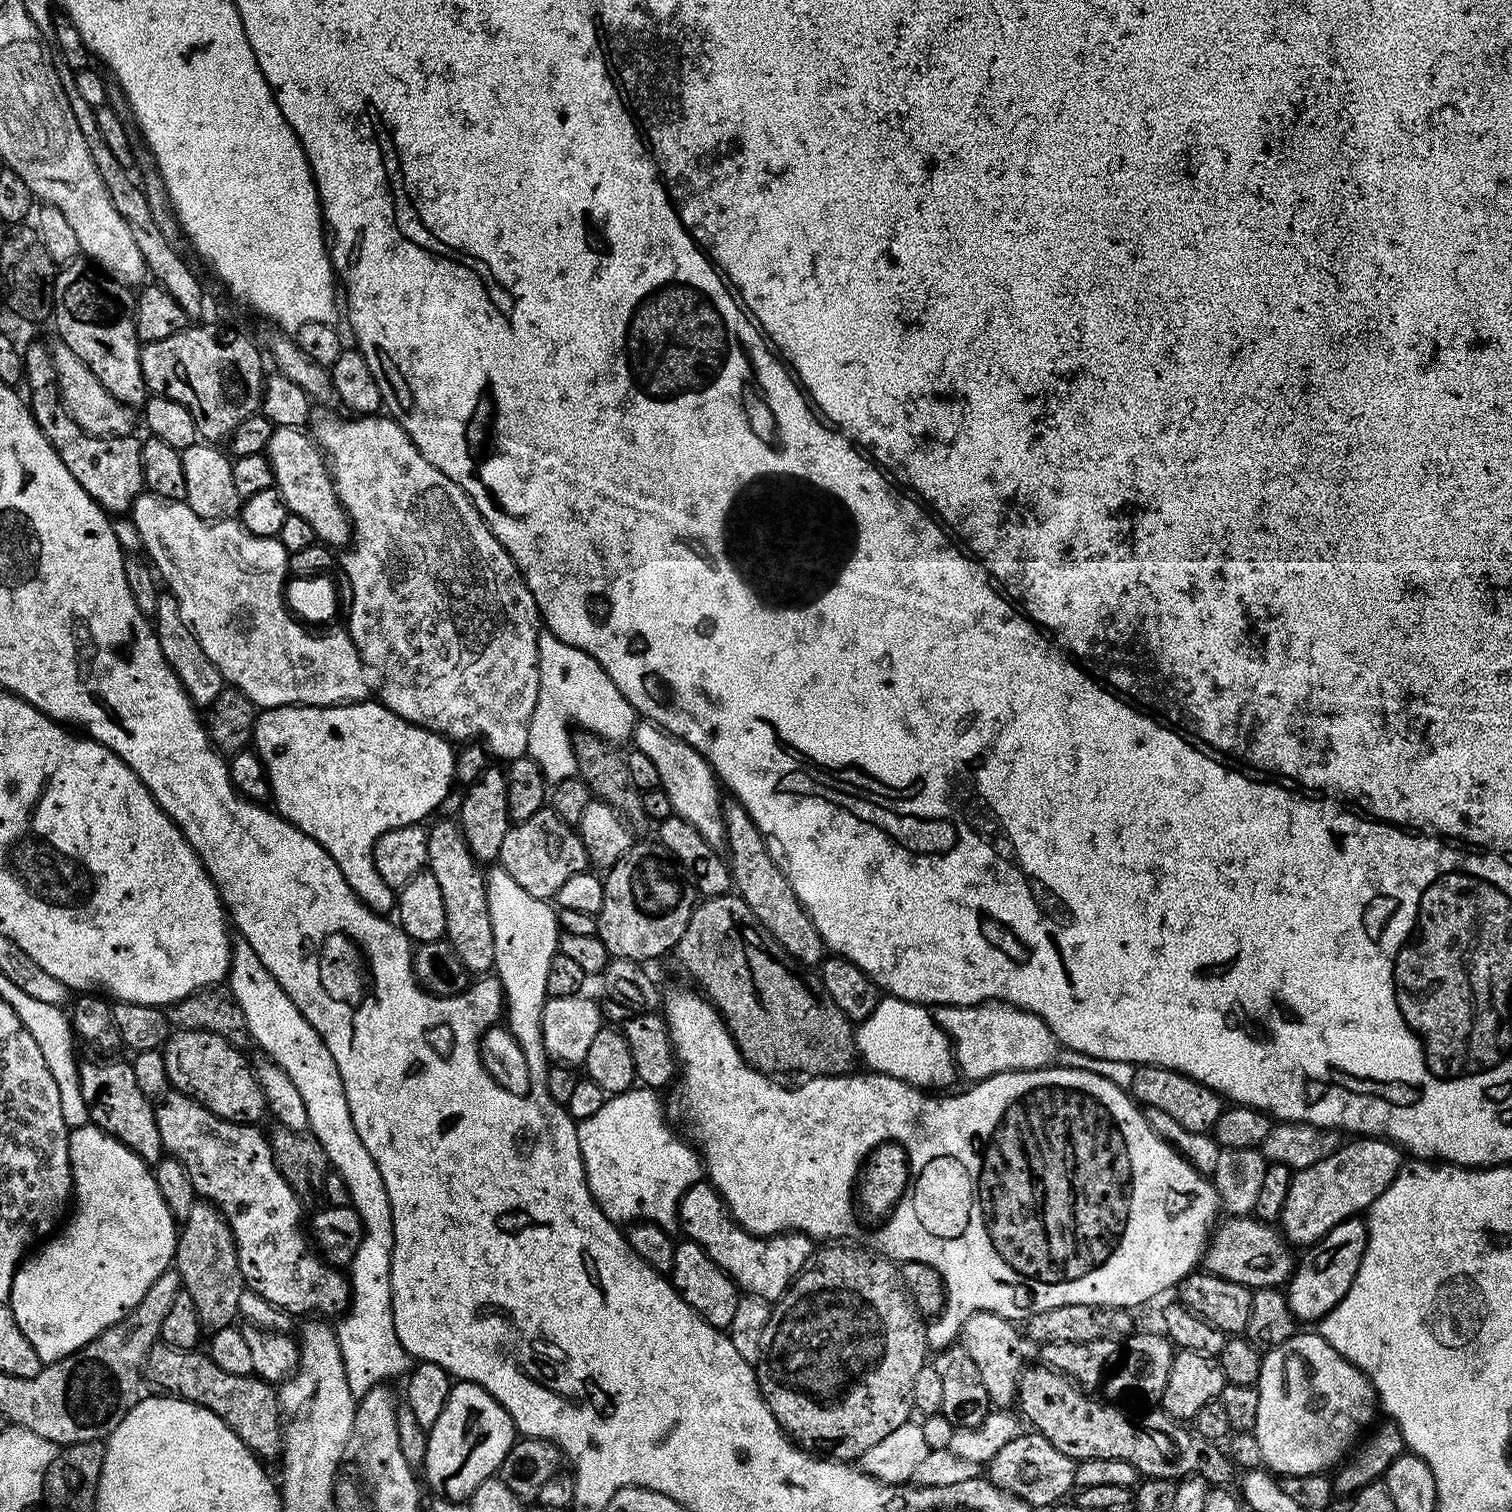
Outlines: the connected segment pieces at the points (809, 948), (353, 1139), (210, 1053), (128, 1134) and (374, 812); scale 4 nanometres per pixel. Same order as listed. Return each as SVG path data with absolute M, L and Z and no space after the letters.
M732 798L725 803L724 824L728 835L726 852L730 857L735 891L744 899L746 906L750 906L750 910L754 910L756 921L778 941L782 950L786 950L786 954L793 956L799 964L819 965L826 956L824 939L818 934L818 930L811 918L808 917L808 912L802 906L802 902L798 902L785 869L778 863L777 857L775 860L768 853L769 841L764 833L758 830L758 826L750 818L750 814L746 814L746 810L741 806L739 800Z
M239 938L231 941L232 961L228 963L226 988L233 1000L242 1010L246 1018L249 1037L261 1048L267 1059L273 1060L286 1074L290 1074L290 1082L298 1086L298 1094L302 1094L302 1102L306 1102L306 1114L308 1115L308 1127L311 1135L326 1150L329 1165L346 1182L352 1199L351 1207L362 1218L364 1237L354 1254L351 1264L347 1265L346 1275L352 1289L352 1299L346 1309L346 1314L339 1317L335 1325L336 1341L342 1350L342 1362L346 1366L346 1382L350 1385L350 1394L357 1398L365 1396L372 1388L379 1388L391 1376L403 1377L410 1368L408 1351L398 1342L398 1334L394 1334L394 1318L392 1317L392 1287L390 1286L390 1274L392 1273L392 1247L394 1246L394 1230L392 1229L392 1211L390 1210L390 1198L386 1186L382 1182L382 1174L370 1158L370 1150L362 1146L362 1138L358 1138L358 1130L354 1130L354 1122L350 1118L350 1106L346 1102L346 1094L342 1086L342 1078L338 1074L338 1066L334 1066L334 1058L330 1050L322 1042L322 1038L302 1018L298 1006L290 1002L286 990L278 986L278 982L262 966L258 954L250 946L250 942Z
M185 1028L173 1031L162 1049L169 1085L175 1091L194 1098L199 1104L206 1106L206 1110L218 1114L223 1120L229 1120L235 1124L256 1124L259 1116L265 1115L266 1112L264 1095L256 1080L253 1065L247 1064L240 1052L243 1051L239 1047L233 1046L226 1038L213 1032L186 1030Z
M92 1058L96 1060L79 1061L80 1089L82 1102L88 1107L88 1119L93 1126L113 1136L122 1146L134 1150L149 1166L164 1159L166 1153L162 1146L162 1134L158 1134L156 1109L153 1101L142 1094L138 1081L134 1079L131 1063L116 1058Z
M369 698L355 704L287 704L263 709L256 718L251 747L264 763L275 811L334 858L352 893L369 910L391 913L396 906L397 893L382 882L372 848L386 830L427 821L427 816L447 798L456 780L453 741L417 724L407 724L385 704Z

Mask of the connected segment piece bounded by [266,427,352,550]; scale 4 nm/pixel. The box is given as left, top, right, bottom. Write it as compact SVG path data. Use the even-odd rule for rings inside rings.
M273 427L266 455L274 470L274 486L282 494L289 513L310 522L317 541L336 550L343 549L352 538L352 521L340 504L324 453L316 447L311 435L298 428Z

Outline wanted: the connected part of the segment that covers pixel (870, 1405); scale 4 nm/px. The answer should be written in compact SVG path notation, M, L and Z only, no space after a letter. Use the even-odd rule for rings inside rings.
M832 1242L821 1248L824 1249L821 1252L819 1249L813 1255L808 1267L788 1285L784 1295L772 1304L770 1322L766 1322L766 1330L762 1330L762 1354L754 1366L756 1381L766 1406L770 1406L770 1414L774 1414L774 1418L780 1423L781 1430L788 1435L788 1439L796 1447L803 1448L805 1452L821 1458L837 1462L856 1462L874 1446L878 1446L878 1442L882 1442L886 1434L908 1423L908 1415L913 1408L914 1377L917 1376L918 1370L926 1367L930 1349L924 1333L924 1321L920 1319L916 1305L912 1303L908 1289L904 1287L901 1269L893 1261L872 1250L867 1252L864 1248L851 1248L848 1242Z

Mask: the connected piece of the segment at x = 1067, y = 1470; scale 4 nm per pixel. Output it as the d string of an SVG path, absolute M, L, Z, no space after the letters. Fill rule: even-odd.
M1028 1430L1025 1436L1013 1436L1010 1442L1006 1442L1006 1446L1002 1446L1002 1450L998 1450L991 1464L987 1465L986 1476L1003 1492L1008 1492L1011 1496L1031 1504L1033 1509L1040 1510L1047 1504L1058 1503L1071 1488L1077 1487L1077 1465L1077 1461L1054 1450L1054 1446L1050 1446L1040 1432Z

